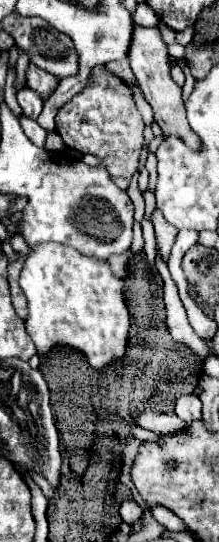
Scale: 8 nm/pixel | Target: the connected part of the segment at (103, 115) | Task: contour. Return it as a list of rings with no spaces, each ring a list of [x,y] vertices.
[[[94,67],[94,85],[86,87],[74,95],[56,115],[56,131],[64,139],[66,147],[80,153],[96,155],[108,169],[112,177],[132,179],[138,169],[144,123],[134,105],[130,87],[116,75],[104,71],[104,67]]]

